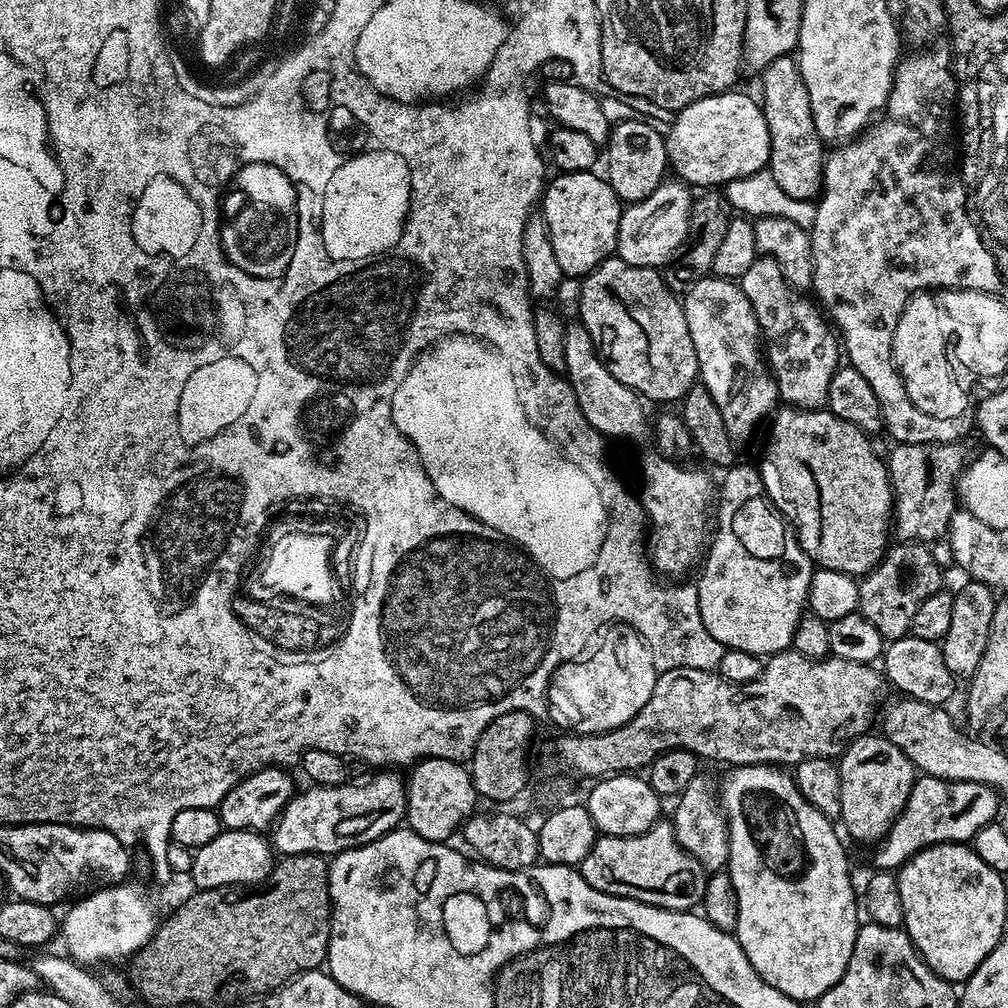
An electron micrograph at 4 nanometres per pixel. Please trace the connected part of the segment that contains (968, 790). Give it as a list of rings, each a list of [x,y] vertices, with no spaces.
[[[921,775],[910,790],[906,806],[890,826],[887,836],[875,845],[872,860],[880,870],[899,870],[914,854],[932,844],[955,844],[971,841],[982,826],[993,823],[998,816],[998,793],[978,782],[954,782]]]

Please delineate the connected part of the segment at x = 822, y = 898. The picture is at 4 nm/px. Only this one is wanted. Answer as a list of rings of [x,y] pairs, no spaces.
[[[741,764],[727,769],[724,780],[719,781],[718,795],[720,797],[720,807],[724,809],[724,815],[728,817],[728,841],[730,850],[728,851],[728,863],[726,871],[728,877],[734,882],[734,890],[738,894],[738,926],[735,930],[736,941],[742,946],[750,966],[754,966],[756,973],[762,977],[774,990],[786,994],[790,998],[801,1002],[815,1002],[820,999],[826,990],[830,990],[842,978],[846,966],[850,962],[850,954],[854,950],[856,941],[856,930],[858,919],[856,920],[856,908],[858,912],[858,892],[852,889],[852,876],[848,873],[848,856],[844,853],[844,844],[840,841],[841,833],[837,825],[833,823],[829,816],[822,814],[798,790],[795,779],[788,776],[787,771],[771,764]]]

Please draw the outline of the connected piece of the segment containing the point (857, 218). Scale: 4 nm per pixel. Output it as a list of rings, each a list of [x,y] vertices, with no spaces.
[[[882,118],[877,119],[871,126],[865,128],[856,139],[848,141],[847,144],[839,145],[833,151],[836,153],[833,156],[831,153],[825,159],[822,191],[816,204],[817,217],[810,229],[812,238],[812,288],[814,293],[816,292],[817,297],[815,296],[815,299],[822,305],[823,311],[830,317],[831,323],[835,325],[842,337],[842,348],[846,353],[847,363],[856,368],[858,374],[862,374],[862,378],[866,378],[866,382],[870,382],[870,390],[874,390],[874,394],[878,394],[878,402],[882,406],[887,435],[892,435],[893,441],[902,444],[951,444],[963,441],[965,439],[963,436],[971,428],[973,431],[973,417],[965,414],[958,418],[934,418],[930,414],[918,410],[918,406],[914,406],[914,402],[910,402],[910,394],[906,394],[906,386],[902,382],[896,363],[892,360],[894,330],[898,326],[898,318],[902,314],[902,310],[917,292],[940,288],[973,288],[976,292],[996,294],[1001,291],[999,288],[1002,277],[1000,268],[994,262],[990,250],[982,242],[980,228],[977,227],[974,220],[974,225],[972,225],[972,220],[968,217],[970,196],[969,193],[968,196],[964,193],[964,184],[960,181],[959,174],[956,173],[953,149],[951,148],[947,152],[928,152],[928,156],[926,156],[924,155],[924,148],[916,148],[917,131],[904,132],[904,136],[900,136],[900,132],[904,132],[904,124],[885,124]]]

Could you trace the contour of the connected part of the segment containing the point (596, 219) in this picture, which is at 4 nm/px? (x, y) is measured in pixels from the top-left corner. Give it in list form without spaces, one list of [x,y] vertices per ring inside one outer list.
[[[595,171],[590,172],[565,172],[557,175],[557,180],[547,185],[542,193],[542,215],[548,224],[550,242],[554,246],[554,258],[558,258],[558,266],[562,266],[565,277],[583,278],[593,272],[603,260],[609,259],[616,251],[618,226],[622,202],[614,194],[603,175],[596,176]]]

